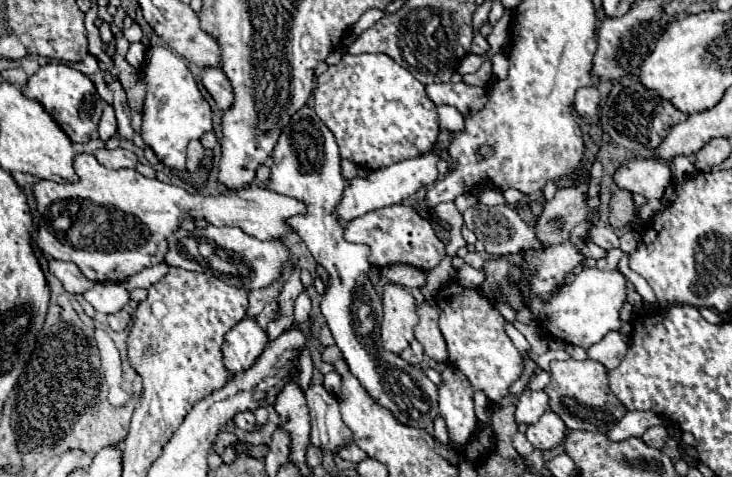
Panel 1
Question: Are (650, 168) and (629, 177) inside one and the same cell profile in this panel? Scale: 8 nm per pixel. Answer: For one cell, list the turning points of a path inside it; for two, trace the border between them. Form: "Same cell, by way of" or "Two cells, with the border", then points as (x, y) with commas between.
Same cell, by way of (639, 171)

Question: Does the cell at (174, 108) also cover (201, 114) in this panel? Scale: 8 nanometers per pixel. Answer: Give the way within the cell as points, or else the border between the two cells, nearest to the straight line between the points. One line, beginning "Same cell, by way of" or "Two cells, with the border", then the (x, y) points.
Same cell, by way of (188, 108)

